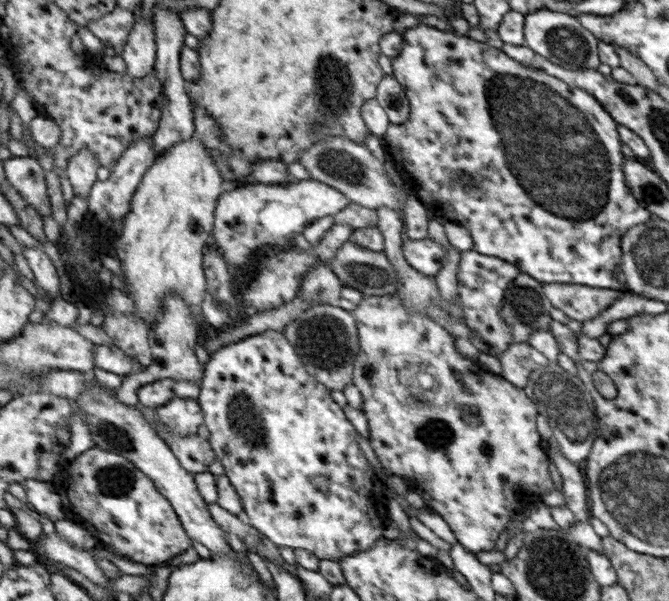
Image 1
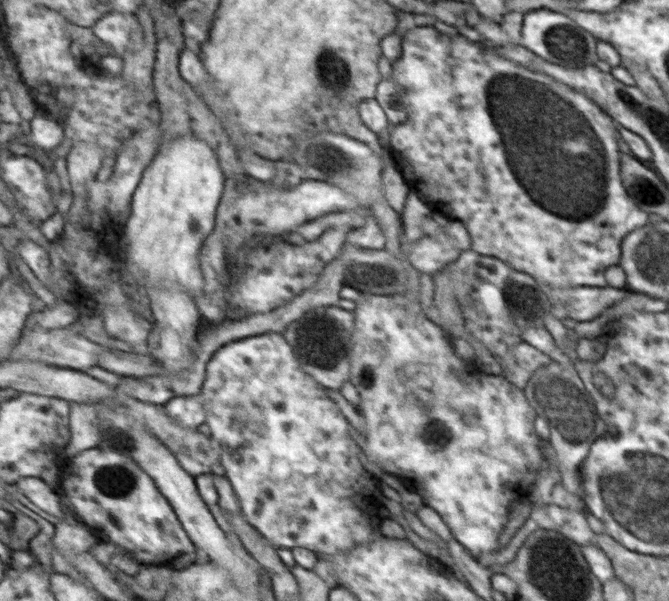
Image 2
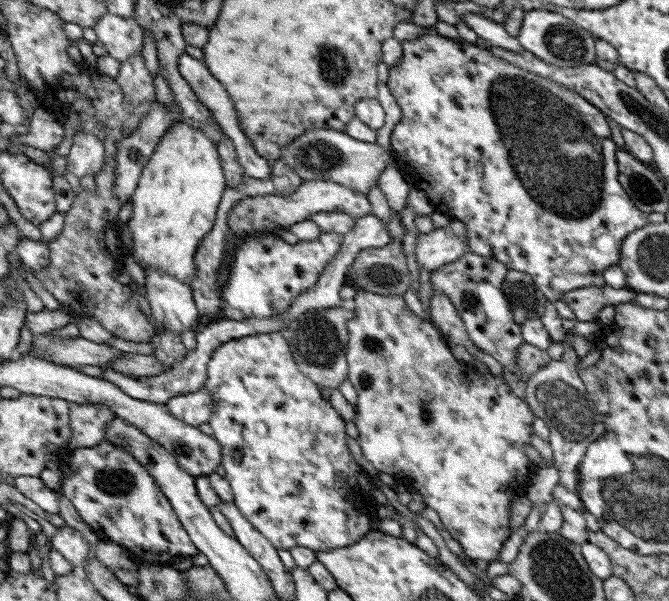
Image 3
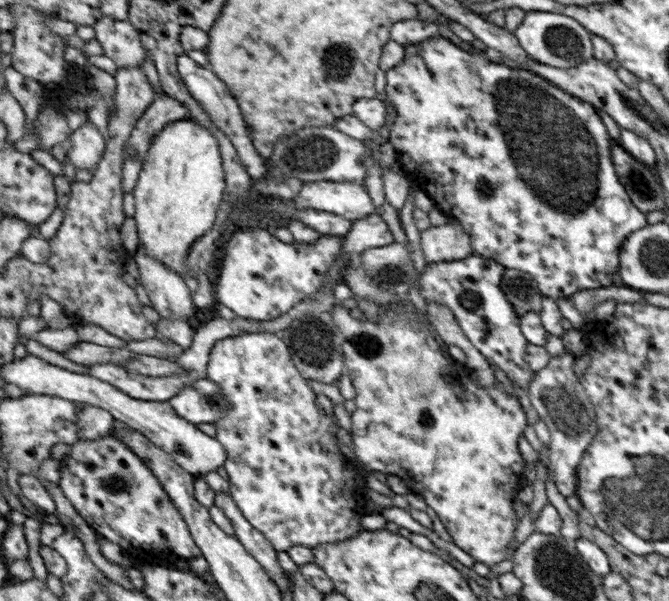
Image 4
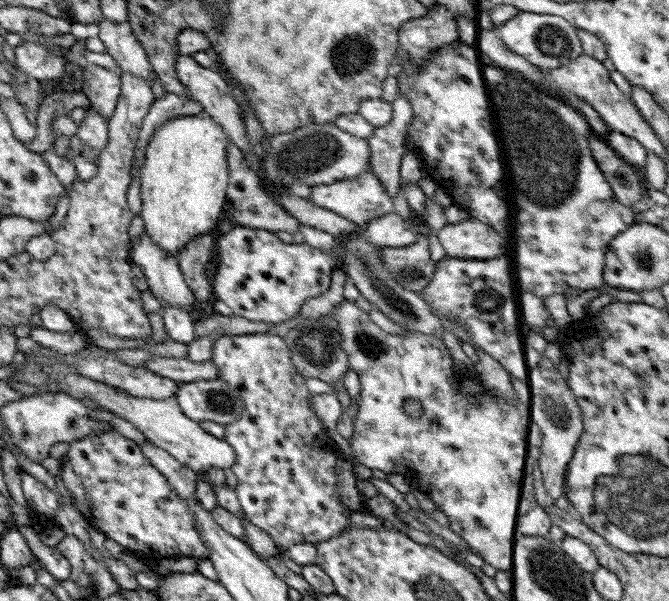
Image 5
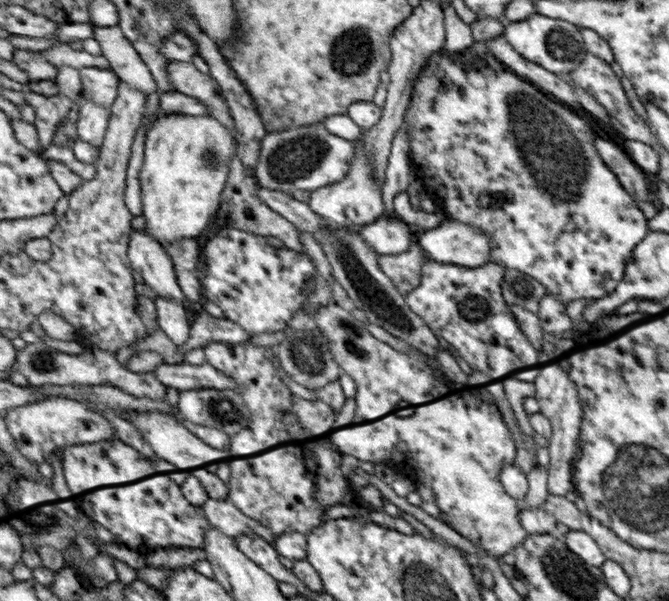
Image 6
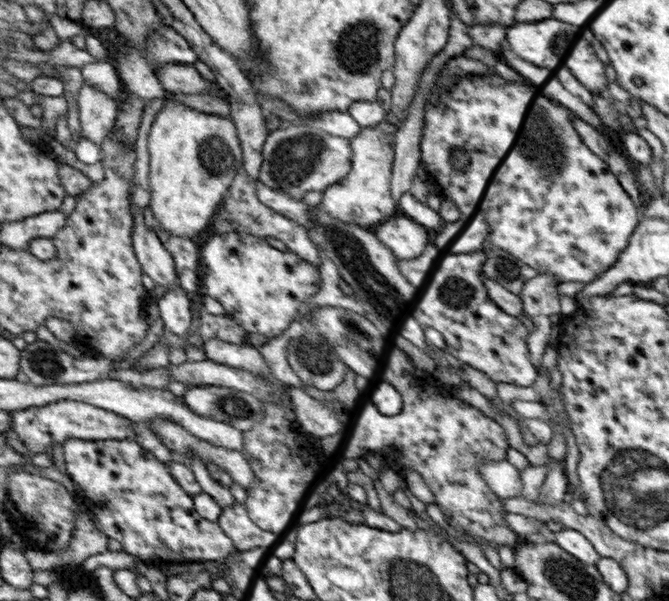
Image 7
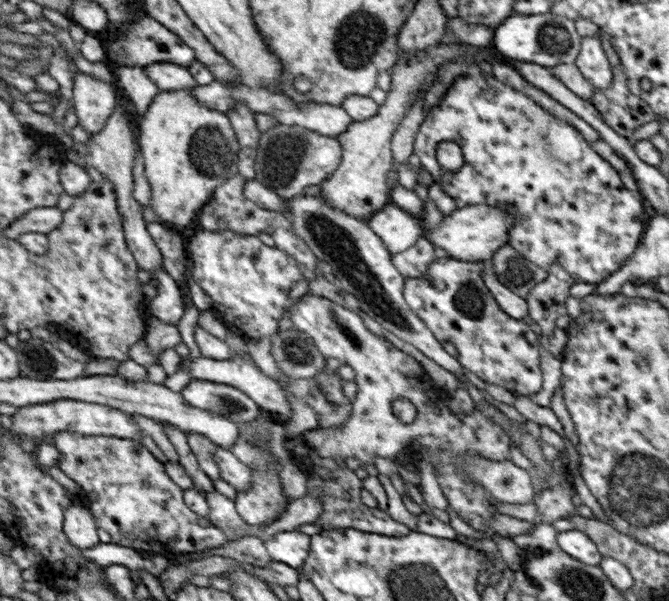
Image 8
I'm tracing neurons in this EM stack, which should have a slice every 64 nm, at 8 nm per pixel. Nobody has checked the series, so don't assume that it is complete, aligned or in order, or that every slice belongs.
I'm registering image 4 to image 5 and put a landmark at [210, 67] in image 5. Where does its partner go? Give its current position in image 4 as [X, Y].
[208, 67]

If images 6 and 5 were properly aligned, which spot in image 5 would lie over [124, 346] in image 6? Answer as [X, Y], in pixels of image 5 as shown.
[126, 342]

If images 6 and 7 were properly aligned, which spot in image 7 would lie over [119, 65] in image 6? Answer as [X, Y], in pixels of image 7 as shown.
[122, 65]

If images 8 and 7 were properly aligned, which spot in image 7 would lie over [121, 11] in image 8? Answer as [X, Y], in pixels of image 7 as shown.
[124, 13]

